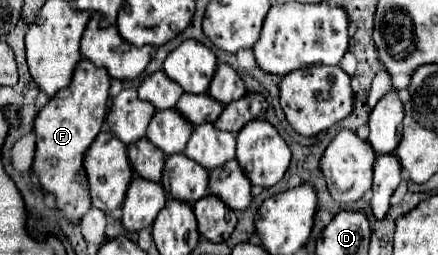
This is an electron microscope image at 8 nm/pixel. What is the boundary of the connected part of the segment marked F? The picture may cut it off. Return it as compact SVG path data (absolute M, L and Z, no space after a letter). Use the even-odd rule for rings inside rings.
M81 58L73 72L71 84L59 90L39 110L35 118L37 152L35 152L31 170L39 176L43 190L55 194L57 208L61 208L67 220L71 222L79 222L83 214L91 208L89 182L83 170L83 158L105 122L109 84L111 84L111 78L107 70L103 70L103 66L95 66L87 58Z

